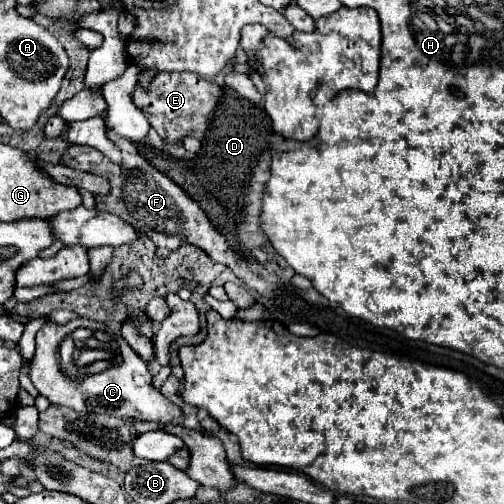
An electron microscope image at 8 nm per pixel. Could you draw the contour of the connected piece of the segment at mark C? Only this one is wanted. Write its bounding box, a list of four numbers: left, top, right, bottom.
[29,318,183,426]

